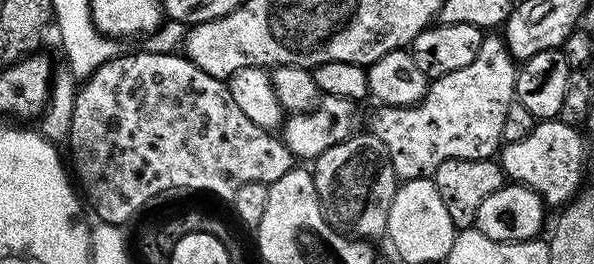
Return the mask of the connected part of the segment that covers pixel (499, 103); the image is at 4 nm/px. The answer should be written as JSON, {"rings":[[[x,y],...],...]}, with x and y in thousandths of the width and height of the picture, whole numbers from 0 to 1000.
{"rings":[[[818,129],[806,174],[806,205],[779,265],[746,280],[746,295],[727,307],[715,364],[689,409],[636,405],[623,447],[626,511],[645,538],[658,598],[665,659],[675,674],[684,663],[682,633],[695,591],[682,576],[675,542],[680,530],[709,530],[715,515],[715,470],[756,470],[754,598],[800,598],[822,606],[838,587],[847,534],[847,462],[854,447],[854,402],[867,386],[870,341],[872,246],[857,197],[848,148],[837,129]]]}

